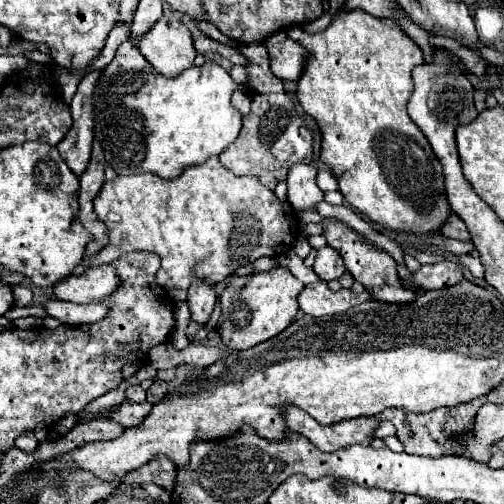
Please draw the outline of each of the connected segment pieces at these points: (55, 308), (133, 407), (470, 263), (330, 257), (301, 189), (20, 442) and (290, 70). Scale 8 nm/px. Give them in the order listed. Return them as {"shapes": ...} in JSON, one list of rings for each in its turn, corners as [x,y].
{"shapes":[[[[47,300],[45,304],[41,304],[43,310],[57,318],[63,324],[91,324],[97,320],[103,320],[107,316],[107,308],[103,304],[73,304],[73,302],[61,302],[61,300]]],[[[125,400],[123,404],[119,404],[115,410],[111,410],[107,414],[109,420],[129,428],[129,426],[137,426],[141,424],[141,420],[145,418],[145,414],[151,410],[151,404],[149,402],[143,402],[143,404],[135,404],[131,400]]],[[[469,254],[458,256],[458,261],[465,265],[472,275],[476,278],[483,279],[485,276],[484,266],[481,264],[480,258],[472,257]]],[[[325,246],[325,248],[317,250],[317,258],[315,258],[313,272],[315,272],[321,280],[329,282],[329,280],[341,278],[341,276],[347,272],[347,268],[345,268],[341,256],[339,256],[335,250],[333,250],[331,246]]],[[[295,164],[287,176],[289,188],[289,204],[293,210],[315,210],[315,206],[323,200],[323,192],[315,184],[317,168],[311,164]]],[[[35,434],[19,436],[19,438],[15,440],[15,446],[21,448],[21,450],[25,450],[25,452],[33,452],[33,450],[37,448],[37,438],[35,438]]],[[[283,30],[269,36],[263,44],[269,52],[273,74],[281,80],[297,82],[305,64],[305,48],[293,42]]]]}

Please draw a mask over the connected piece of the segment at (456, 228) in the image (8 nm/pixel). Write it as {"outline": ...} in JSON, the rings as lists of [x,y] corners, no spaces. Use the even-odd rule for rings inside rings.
{"outline":[[[457,214],[449,216],[449,220],[443,224],[441,232],[443,232],[443,236],[447,236],[447,238],[455,238],[455,240],[463,240],[463,242],[467,242],[467,240],[469,240],[467,226],[465,226],[465,222],[463,222],[463,220],[459,220],[459,216],[457,216]]]}

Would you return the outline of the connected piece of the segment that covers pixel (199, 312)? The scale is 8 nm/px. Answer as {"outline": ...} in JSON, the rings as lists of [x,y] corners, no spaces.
{"outline":[[[193,282],[191,288],[187,290],[189,296],[187,296],[187,304],[189,304],[189,310],[191,310],[191,320],[197,322],[197,324],[205,324],[213,312],[213,306],[215,306],[215,292],[213,292],[213,286],[207,284],[207,282]]]}

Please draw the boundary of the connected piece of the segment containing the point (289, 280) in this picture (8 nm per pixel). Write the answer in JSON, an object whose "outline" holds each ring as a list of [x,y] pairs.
{"outline":[[[275,266],[269,272],[259,272],[257,276],[231,276],[229,286],[221,294],[221,318],[219,334],[227,348],[247,350],[265,342],[279,332],[283,332],[299,310],[297,296],[303,290],[303,282],[297,280],[287,268]]]}

